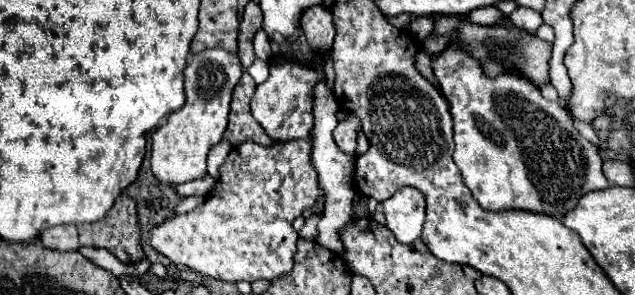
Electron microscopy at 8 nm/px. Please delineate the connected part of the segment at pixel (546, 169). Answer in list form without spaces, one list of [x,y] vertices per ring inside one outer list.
[[[456,39],[456,43],[432,57],[432,69],[444,97],[450,99],[456,143],[454,163],[458,165],[466,187],[472,191],[482,209],[526,209],[562,219],[566,211],[576,207],[584,193],[610,187],[602,173],[598,149],[576,131],[564,105],[546,101],[536,83],[524,79],[524,75],[516,75],[516,71],[502,71],[498,77],[484,75],[482,61],[466,47],[468,45],[462,39]]]

